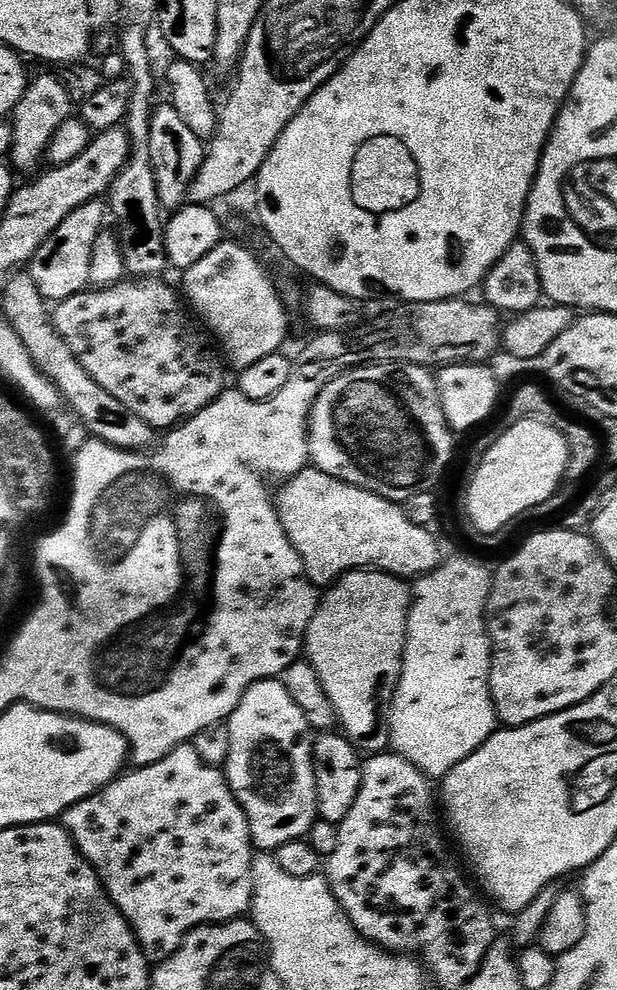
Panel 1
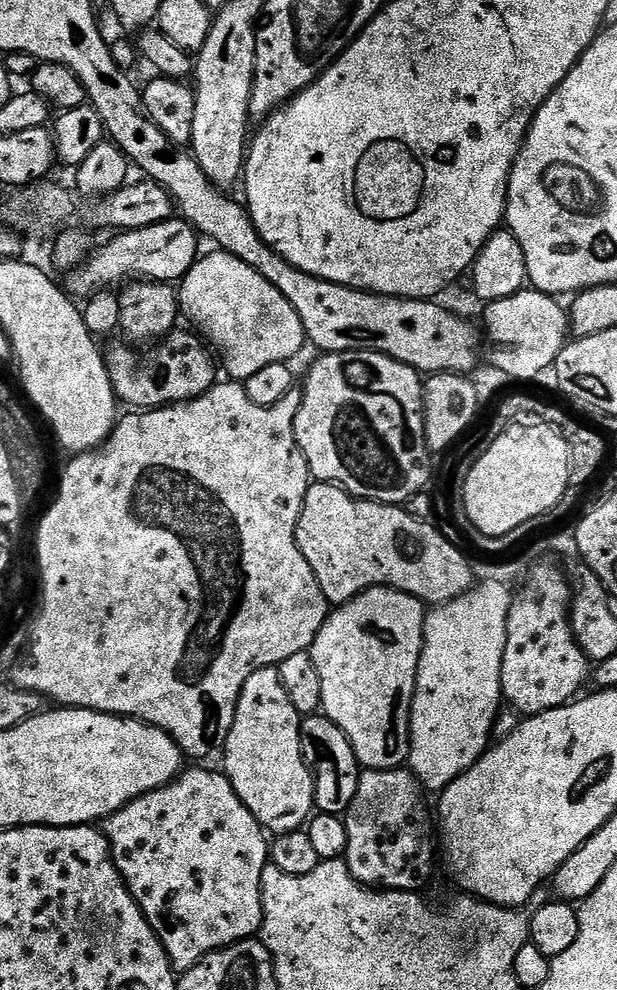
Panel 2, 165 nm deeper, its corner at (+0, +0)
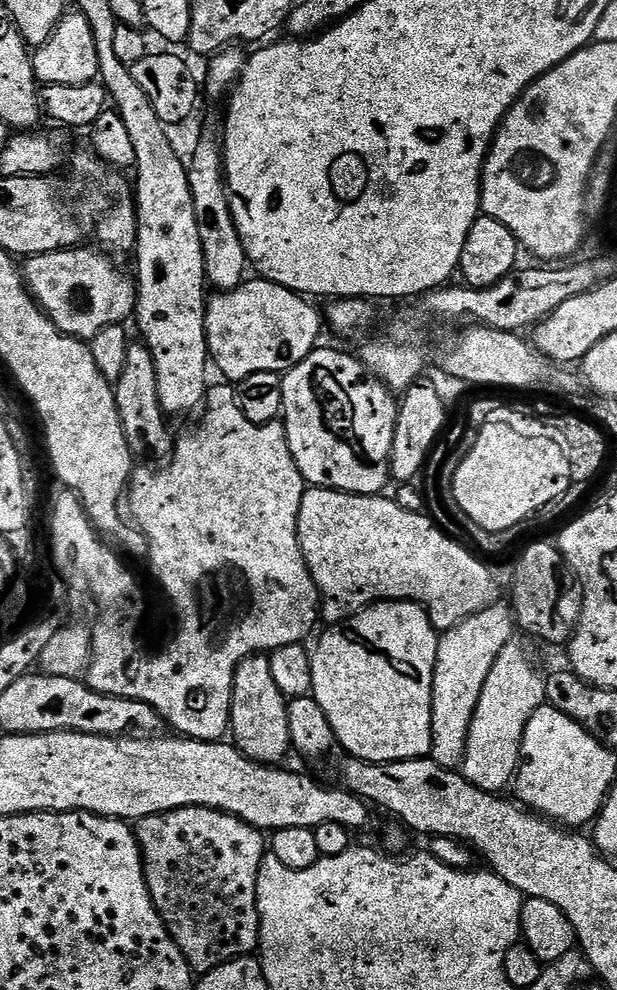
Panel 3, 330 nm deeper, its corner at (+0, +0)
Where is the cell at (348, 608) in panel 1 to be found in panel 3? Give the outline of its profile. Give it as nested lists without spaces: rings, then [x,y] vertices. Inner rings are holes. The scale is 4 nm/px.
[[[382,600],[379,604],[371,604],[357,616],[351,616],[343,624],[327,629],[328,633],[317,642],[312,652],[312,696],[326,710],[326,718],[330,718],[330,726],[334,726],[337,745],[348,751],[349,757],[365,760],[367,764],[393,764],[399,760],[423,760],[432,755],[432,691],[434,690],[434,670],[438,658],[440,636],[436,627],[430,622],[428,613],[418,604],[409,600]]]

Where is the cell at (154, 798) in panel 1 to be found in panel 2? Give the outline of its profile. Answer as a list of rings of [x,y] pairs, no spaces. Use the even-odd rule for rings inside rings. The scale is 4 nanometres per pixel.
[[[192,768],[189,772],[188,769],[181,771],[175,780],[171,780],[170,783],[164,784],[160,788],[155,788],[153,792],[147,792],[134,798],[126,806],[119,808],[113,816],[107,817],[103,821],[102,831],[112,851],[114,866],[126,882],[128,893],[138,902],[142,914],[148,919],[154,934],[162,942],[173,972],[186,973],[206,954],[217,952],[219,948],[225,948],[231,944],[237,944],[240,940],[253,939],[261,931],[264,923],[264,903],[260,893],[260,883],[265,868],[270,864],[270,844],[266,839],[264,829],[254,818],[254,814],[250,814],[250,810],[246,810],[246,806],[238,798],[234,786],[223,771],[211,772],[208,768]]]

